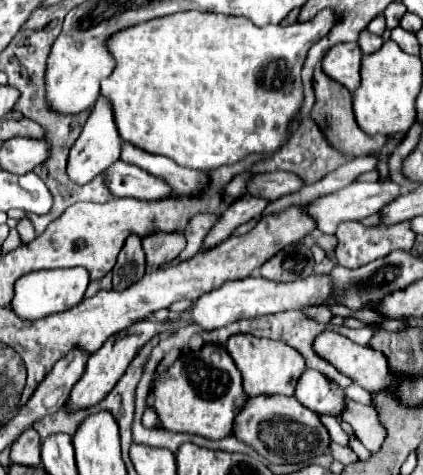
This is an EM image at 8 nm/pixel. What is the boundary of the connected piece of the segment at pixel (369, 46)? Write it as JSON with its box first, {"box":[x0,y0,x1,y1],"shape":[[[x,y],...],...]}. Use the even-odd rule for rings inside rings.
{"box":[358,30,382,54],"shape":[[[362,30],[360,32],[360,38],[358,38],[358,46],[362,50],[362,54],[372,54],[376,52],[380,46],[382,46],[382,38],[380,36],[372,36],[368,30]]]}

